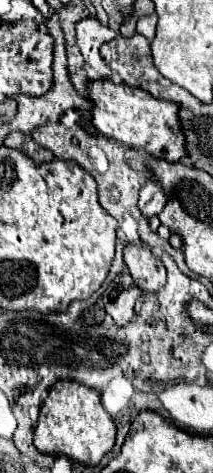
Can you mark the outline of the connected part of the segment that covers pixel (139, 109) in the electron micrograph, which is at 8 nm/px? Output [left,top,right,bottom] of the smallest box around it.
[88,79,184,161]

